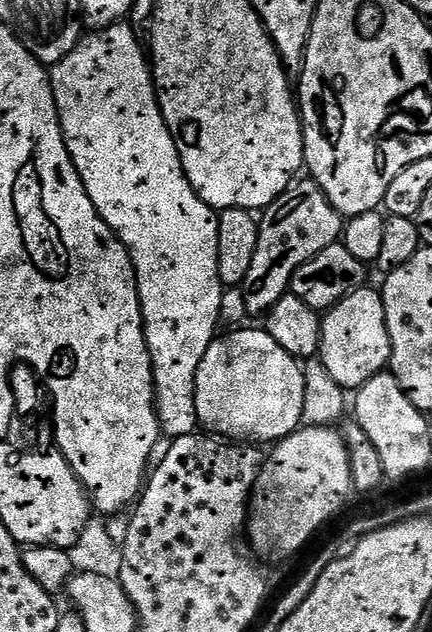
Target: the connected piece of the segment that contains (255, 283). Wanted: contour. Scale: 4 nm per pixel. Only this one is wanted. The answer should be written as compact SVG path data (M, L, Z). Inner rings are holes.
M302 179L291 184L287 192L280 194L280 198L272 201L261 213L256 258L252 258L252 267L248 269L248 274L240 286L244 294L244 303L251 317L265 317L270 308L276 306L276 302L280 302L282 296L287 295L292 274L296 274L296 270L304 266L308 258L320 254L320 250L339 243L344 227L344 217L330 205L324 190L320 190L315 180Z

